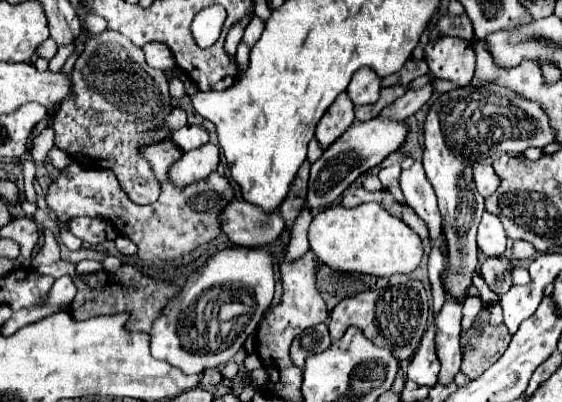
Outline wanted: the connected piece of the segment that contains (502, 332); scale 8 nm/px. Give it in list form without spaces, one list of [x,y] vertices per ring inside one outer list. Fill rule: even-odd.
[[[483,308],[473,326],[461,334],[461,342],[465,346],[461,372],[467,380],[479,378],[491,364],[495,364],[507,350],[511,338],[513,336],[505,324],[489,324],[489,310]]]

